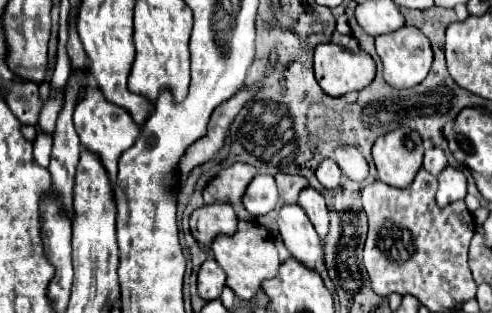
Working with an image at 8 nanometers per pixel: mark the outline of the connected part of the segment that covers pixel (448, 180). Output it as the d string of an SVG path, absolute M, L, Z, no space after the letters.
M446 166L438 174L438 192L436 192L436 202L446 206L454 200L464 200L466 196L466 176L462 170Z

